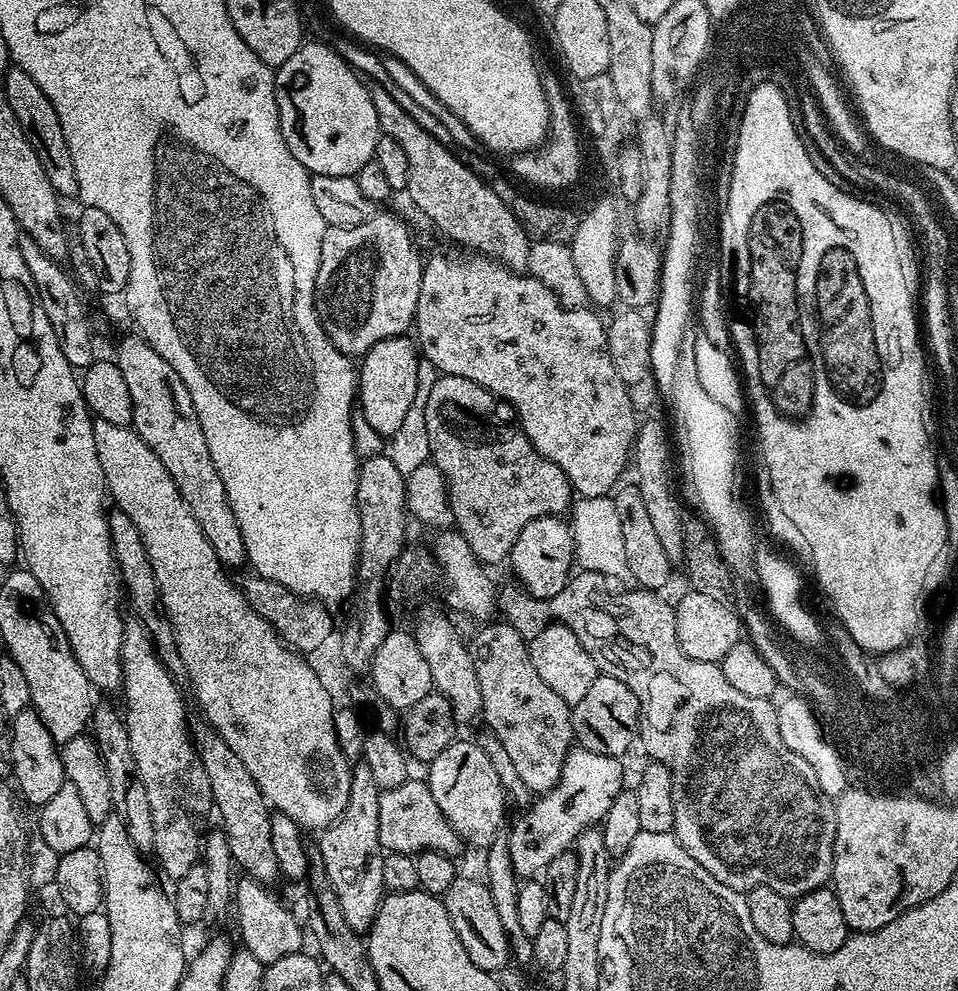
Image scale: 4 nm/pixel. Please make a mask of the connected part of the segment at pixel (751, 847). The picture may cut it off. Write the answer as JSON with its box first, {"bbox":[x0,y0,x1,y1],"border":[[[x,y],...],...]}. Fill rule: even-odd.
{"bbox":[498,571,836,898],"border":[[[577,571],[569,576],[568,584],[562,586],[561,592],[554,594],[554,598],[549,600],[535,600],[525,588],[517,586],[515,583],[504,584],[498,588],[498,608],[505,612],[507,623],[514,628],[524,639],[531,642],[550,622],[565,624],[586,646],[586,654],[594,658],[594,666],[597,673],[618,678],[618,682],[626,682],[630,690],[640,703],[640,734],[639,739],[644,740],[644,748],[649,752],[651,759],[658,764],[664,764],[672,775],[672,793],[674,794],[674,835],[676,841],[684,847],[686,854],[698,862],[698,866],[706,866],[718,882],[730,886],[734,890],[747,892],[758,886],[770,886],[777,894],[782,894],[789,898],[799,898],[810,894],[815,888],[823,888],[831,881],[832,867],[834,866],[834,838],[836,837],[836,806],[833,797],[825,794],[820,789],[818,778],[814,774],[814,766],[806,762],[786,742],[782,742],[782,734],[778,730],[778,714],[776,704],[771,699],[750,698],[750,694],[742,694],[736,687],[731,685],[726,674],[722,674],[719,663],[698,662],[690,658],[690,654],[682,651],[682,646],[678,646],[678,630],[676,629],[676,609],[671,603],[667,604],[663,600],[663,595],[652,590],[635,590],[636,592],[612,592],[608,589],[609,581],[602,573]]]}

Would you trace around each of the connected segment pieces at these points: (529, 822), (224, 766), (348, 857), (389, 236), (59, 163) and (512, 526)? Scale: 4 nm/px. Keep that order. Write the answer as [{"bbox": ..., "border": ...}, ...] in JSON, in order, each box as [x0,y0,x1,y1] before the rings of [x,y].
[{"bbox":[507,747,625,878],"border":[[[573,747],[562,766],[561,778],[548,792],[537,795],[524,817],[507,835],[510,846],[510,862],[514,862],[517,877],[536,878],[558,854],[569,851],[575,845],[582,830],[599,825],[610,810],[614,798],[625,787],[624,768],[619,759],[606,754],[594,754],[590,750]]]},{"bbox":[190,722,281,886],"border":[[[207,722],[193,723],[190,728],[190,739],[196,746],[196,752],[200,756],[202,766],[206,770],[206,778],[210,778],[210,790],[212,791],[212,802],[215,815],[220,815],[222,829],[229,840],[230,854],[232,855],[235,867],[244,869],[247,875],[253,880],[265,886],[275,885],[275,880],[281,879],[278,858],[274,858],[272,849],[272,839],[270,838],[270,822],[272,821],[273,809],[269,808],[264,796],[258,790],[258,782],[250,778],[250,770],[246,770],[246,765],[238,759],[238,754],[226,746],[221,736],[211,728]]]},{"bbox":[317,760,386,932],"border":[[[365,760],[353,763],[350,798],[346,810],[336,823],[325,829],[317,839],[319,852],[322,854],[323,866],[327,878],[338,896],[339,905],[346,922],[352,929],[366,932],[372,927],[377,910],[386,894],[382,882],[382,862],[384,849],[378,838],[378,802],[382,789],[377,786],[374,774]]]},{"bbox":[316,212,424,358],"border":[[[379,212],[360,224],[351,224],[349,228],[325,227],[322,238],[322,258],[316,279],[316,313],[328,340],[334,342],[341,354],[353,358],[363,357],[378,342],[403,336],[413,327],[418,290],[422,286],[424,260],[412,241],[411,230],[398,217]]]},{"bbox":[2,66,78,197],"border":[[[12,66],[3,73],[2,90],[6,94],[6,102],[10,102],[10,110],[14,110],[14,118],[18,118],[18,126],[22,126],[22,134],[26,134],[26,142],[34,146],[34,154],[38,154],[38,162],[42,162],[42,171],[46,173],[50,186],[54,186],[57,196],[75,197],[78,193],[78,170],[74,170],[74,158],[70,158],[70,146],[66,146],[66,134],[62,134],[62,122],[58,122],[58,110],[54,110],[54,102],[42,94],[42,89],[26,70]]]},{"bbox":[426,375,573,565],"border":[[[437,375],[430,398],[426,398],[426,434],[430,434],[431,463],[436,464],[446,478],[455,531],[466,538],[481,565],[503,565],[518,534],[522,534],[522,526],[543,516],[563,517],[573,506],[572,483],[550,458],[534,450],[530,438],[520,429],[516,411],[507,400],[499,400],[493,392],[478,386],[478,382],[470,382],[470,378]]]}]

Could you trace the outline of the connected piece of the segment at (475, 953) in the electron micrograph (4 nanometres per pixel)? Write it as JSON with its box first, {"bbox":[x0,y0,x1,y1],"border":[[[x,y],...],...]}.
{"bbox":[442,878,510,974],"border":[[[458,878],[450,882],[442,899],[446,906],[446,914],[450,914],[450,922],[462,946],[466,946],[466,954],[470,954],[470,962],[474,962],[478,970],[500,974],[500,971],[510,964],[508,938],[502,930],[502,918],[498,918],[498,906],[494,906],[494,898],[490,894],[487,883],[483,879]]]}

